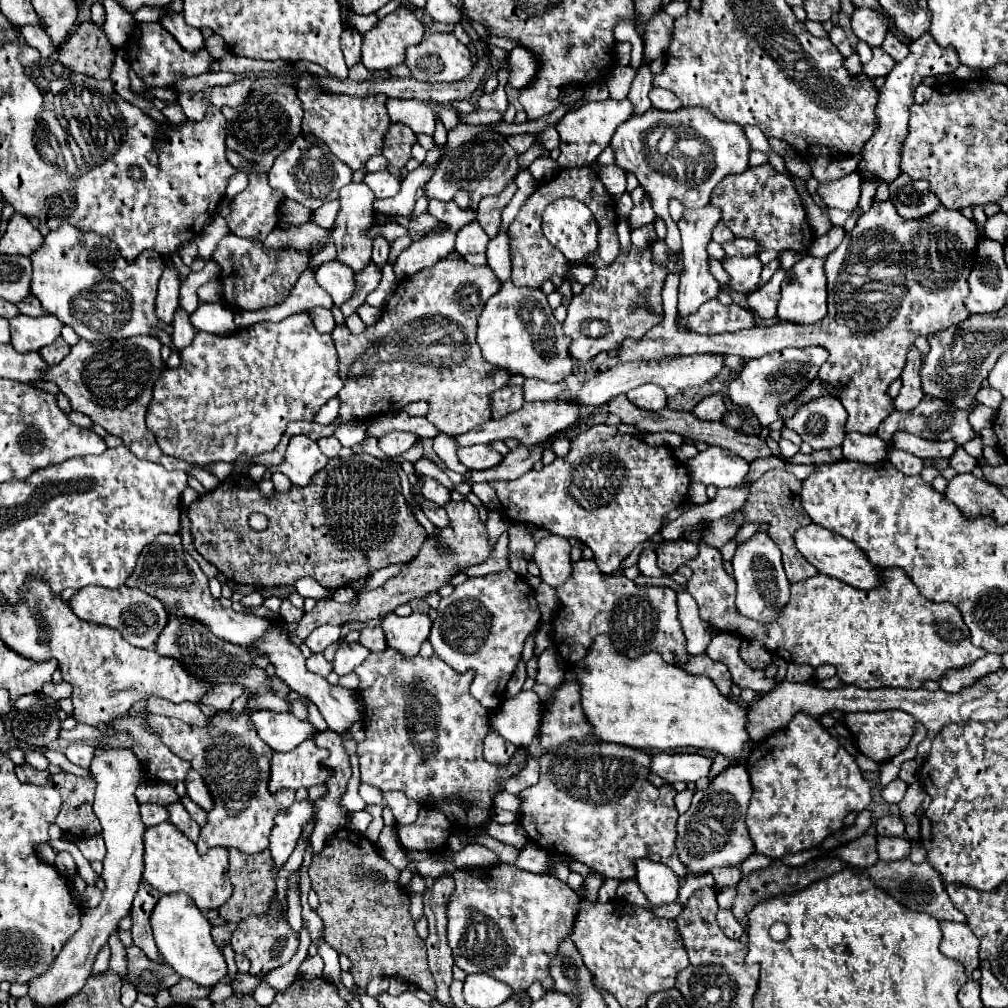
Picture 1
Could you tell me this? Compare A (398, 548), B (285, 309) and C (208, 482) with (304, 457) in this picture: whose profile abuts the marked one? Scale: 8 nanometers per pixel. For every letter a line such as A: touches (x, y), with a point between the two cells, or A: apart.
A: touches (312, 475)
B: apart
C: apart

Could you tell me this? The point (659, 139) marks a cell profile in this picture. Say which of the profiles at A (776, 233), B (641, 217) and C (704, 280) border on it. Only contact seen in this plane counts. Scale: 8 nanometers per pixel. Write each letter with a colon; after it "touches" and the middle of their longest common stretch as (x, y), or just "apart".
A: touches (725, 178)
B: touches (651, 203)
C: touches (697, 207)

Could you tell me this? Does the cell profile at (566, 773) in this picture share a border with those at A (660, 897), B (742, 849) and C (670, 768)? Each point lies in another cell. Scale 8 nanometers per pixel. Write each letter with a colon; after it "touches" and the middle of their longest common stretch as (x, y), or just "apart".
A: touches (670, 868)
B: touches (675, 848)
C: touches (650, 763)

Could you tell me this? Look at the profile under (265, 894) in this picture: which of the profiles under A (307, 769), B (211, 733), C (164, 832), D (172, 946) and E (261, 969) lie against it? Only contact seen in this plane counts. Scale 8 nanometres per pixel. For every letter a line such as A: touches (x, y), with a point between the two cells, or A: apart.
A: apart
B: touches (246, 853)
C: touches (227, 879)
D: touches (213, 940)
E: touches (249, 916)

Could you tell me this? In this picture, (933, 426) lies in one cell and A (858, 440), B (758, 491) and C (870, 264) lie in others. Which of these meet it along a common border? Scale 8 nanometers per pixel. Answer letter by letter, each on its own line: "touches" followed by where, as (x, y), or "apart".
A: touches (882, 439)
B: apart
C: touches (884, 420)

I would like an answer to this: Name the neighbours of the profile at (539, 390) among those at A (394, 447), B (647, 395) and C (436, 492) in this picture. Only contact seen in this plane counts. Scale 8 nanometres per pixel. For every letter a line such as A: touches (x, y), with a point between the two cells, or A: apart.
A: apart
B: apart
C: apart

